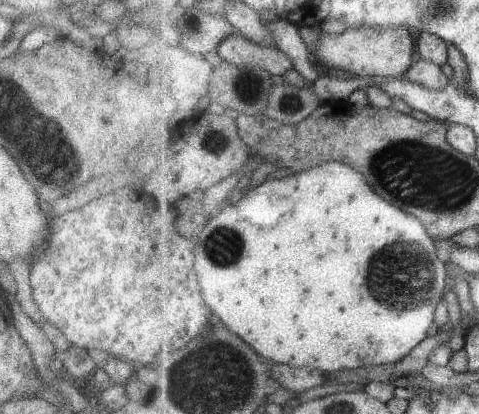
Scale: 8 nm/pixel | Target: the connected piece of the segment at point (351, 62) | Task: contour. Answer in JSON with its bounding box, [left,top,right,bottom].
[311,28,416,77]

